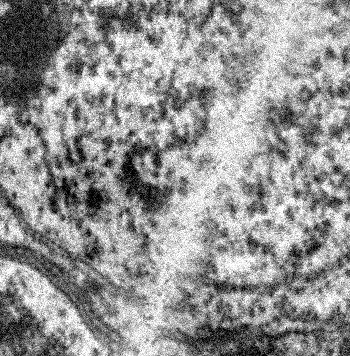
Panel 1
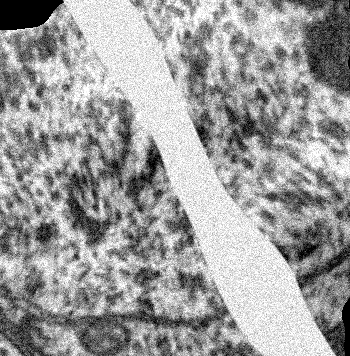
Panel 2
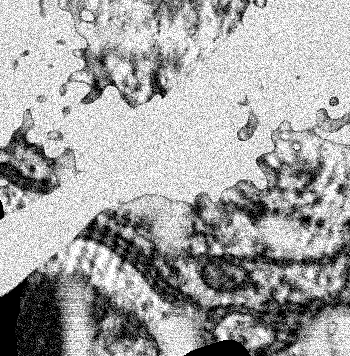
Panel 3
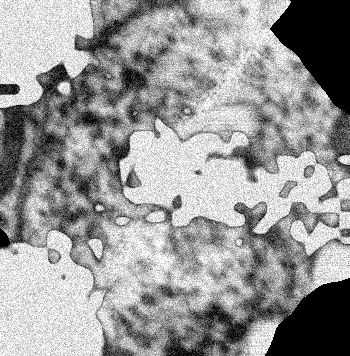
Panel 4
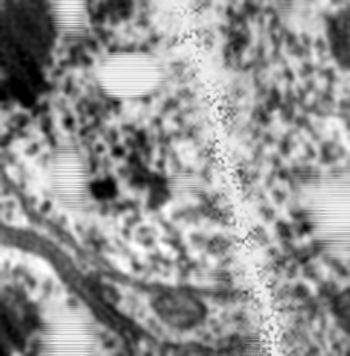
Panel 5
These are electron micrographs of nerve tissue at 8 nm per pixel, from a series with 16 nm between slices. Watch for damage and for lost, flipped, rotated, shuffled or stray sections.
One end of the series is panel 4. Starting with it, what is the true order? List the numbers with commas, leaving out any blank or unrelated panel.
4, 3, 1, 2, 5

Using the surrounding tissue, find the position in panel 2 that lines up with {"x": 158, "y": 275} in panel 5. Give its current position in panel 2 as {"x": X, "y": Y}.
{"x": 86, "y": 307}

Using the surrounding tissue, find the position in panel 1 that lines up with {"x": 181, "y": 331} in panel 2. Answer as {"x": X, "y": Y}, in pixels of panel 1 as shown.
{"x": 246, "y": 297}

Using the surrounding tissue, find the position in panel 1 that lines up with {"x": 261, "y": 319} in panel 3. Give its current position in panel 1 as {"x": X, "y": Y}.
{"x": 194, "y": 346}

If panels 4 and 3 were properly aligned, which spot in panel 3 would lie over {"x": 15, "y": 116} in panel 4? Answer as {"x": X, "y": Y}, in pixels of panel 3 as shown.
{"x": 143, "y": 262}

